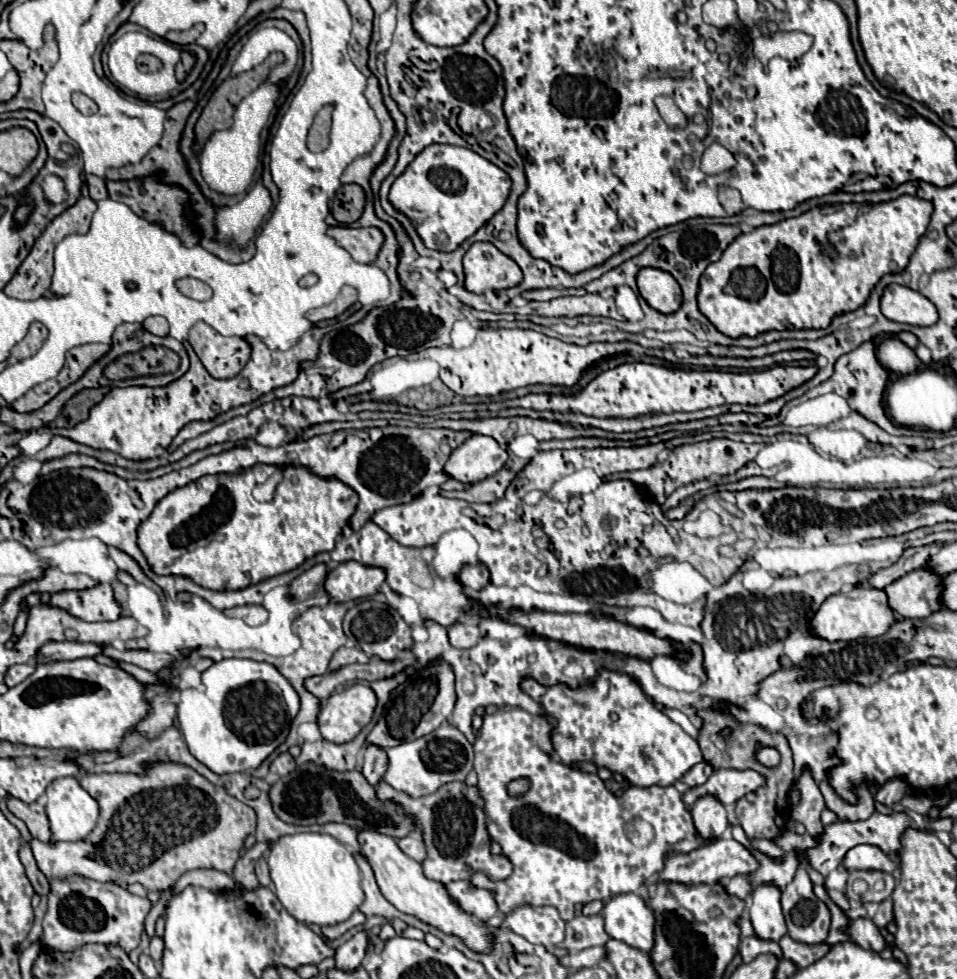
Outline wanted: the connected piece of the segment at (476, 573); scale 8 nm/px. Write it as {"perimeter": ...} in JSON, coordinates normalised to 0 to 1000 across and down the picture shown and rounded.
{"perimeter":[[[493,577],[493,579],[483,579],[481,587],[479,587],[479,593],[485,598],[485,600],[493,600],[497,604],[502,604],[504,600],[508,600],[512,596],[512,585],[506,577]]]}

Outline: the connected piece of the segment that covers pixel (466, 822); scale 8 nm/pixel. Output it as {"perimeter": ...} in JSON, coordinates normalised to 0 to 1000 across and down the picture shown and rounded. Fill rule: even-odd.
{"perimeter":[[[397,797],[393,808],[397,816],[410,816],[418,820],[435,837],[435,841],[439,841],[439,849],[447,865],[447,875],[441,882],[443,894],[447,898],[466,904],[470,900],[491,898],[497,890],[506,890],[512,898],[529,898],[535,892],[535,882],[527,873],[512,871],[506,818],[502,816],[497,804],[489,804],[485,800],[466,800],[460,804],[460,808],[456,808],[456,812],[447,812],[443,816],[426,816],[426,812],[410,808],[410,804]]]}

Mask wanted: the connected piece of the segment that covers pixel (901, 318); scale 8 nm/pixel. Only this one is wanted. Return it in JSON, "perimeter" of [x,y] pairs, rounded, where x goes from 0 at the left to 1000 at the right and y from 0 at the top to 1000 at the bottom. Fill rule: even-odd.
{"perimeter":[[[943,291],[926,293],[920,314],[926,326],[938,328],[938,330],[972,334],[980,328],[978,314],[963,299],[943,293]]]}

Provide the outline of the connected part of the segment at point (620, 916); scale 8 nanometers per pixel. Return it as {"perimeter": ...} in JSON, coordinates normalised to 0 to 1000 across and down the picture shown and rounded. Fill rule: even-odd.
{"perimeter":[[[662,912],[644,914],[644,918],[631,922],[629,937],[633,943],[631,947],[639,959],[652,961],[654,965],[673,973],[681,971],[685,939],[671,916]]]}

